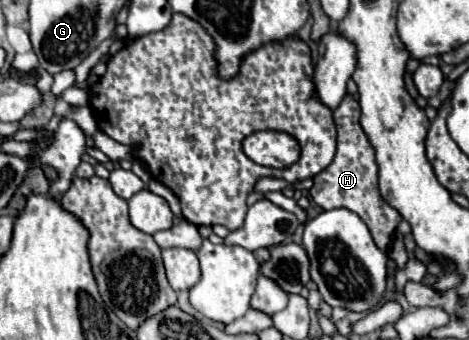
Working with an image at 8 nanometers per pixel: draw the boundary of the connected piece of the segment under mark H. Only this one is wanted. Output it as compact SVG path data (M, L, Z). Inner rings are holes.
M345 95L341 105L337 107L337 111L333 111L333 121L337 127L337 153L335 153L331 165L313 177L313 187L309 189L309 193L311 193L313 201L317 205L321 205L323 209L345 207L345 209L351 209L353 213L357 213L369 227L369 231L375 239L375 245L381 251L387 251L391 237L403 217L391 205L387 205L379 193L375 151L369 145L369 139L359 125L359 115L361 115L359 103L351 95Z

